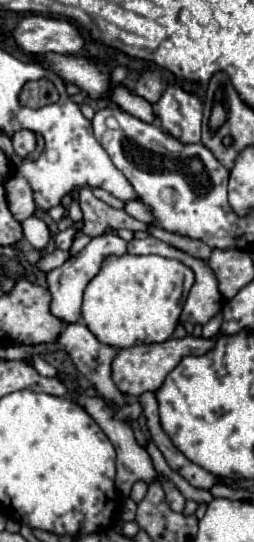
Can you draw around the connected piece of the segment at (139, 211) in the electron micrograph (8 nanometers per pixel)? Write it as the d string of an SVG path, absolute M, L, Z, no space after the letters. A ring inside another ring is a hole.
M129 201L129 203L125 203L125 213L133 215L135 219L139 219L139 221L143 221L143 223L147 223L147 225L153 221L151 213L149 213L149 211L145 209L145 205L139 203L139 201Z

